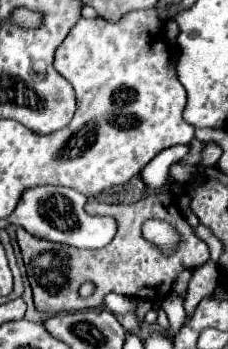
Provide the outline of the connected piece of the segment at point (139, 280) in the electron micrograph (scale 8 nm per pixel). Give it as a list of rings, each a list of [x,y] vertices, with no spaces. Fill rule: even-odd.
[[[159,193],[159,195],[147,195],[139,199],[137,203],[99,203],[97,199],[89,199],[85,205],[85,211],[91,215],[107,215],[117,217],[119,229],[115,239],[97,251],[85,251],[75,249],[67,245],[57,245],[45,239],[37,239],[29,235],[25,229],[17,229],[17,243],[21,247],[21,255],[27,269],[27,279],[33,289],[33,303],[39,313],[51,313],[57,315],[61,311],[79,311],[79,309],[95,309],[103,305],[103,297],[107,293],[127,295],[127,297],[145,297],[149,301],[161,301],[169,295],[177,275],[185,269],[195,269],[209,261],[209,249],[207,245],[195,235],[195,229],[185,221],[183,213],[179,211],[177,197],[173,193]],[[145,219],[167,219],[173,223],[179,233],[183,235],[183,241],[177,249],[177,253],[165,257],[161,255],[151,243],[147,243],[141,237],[141,225]],[[83,283],[93,283],[95,293],[87,299],[79,297],[79,287]]]

